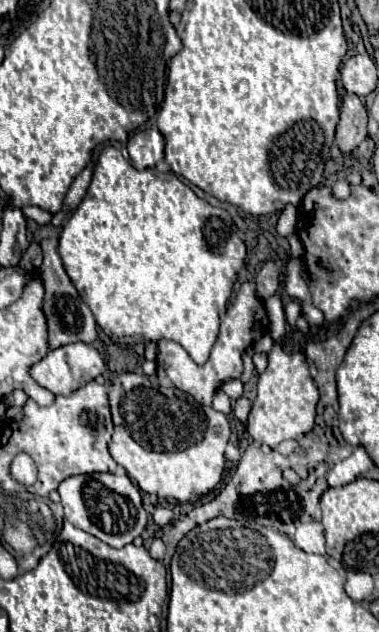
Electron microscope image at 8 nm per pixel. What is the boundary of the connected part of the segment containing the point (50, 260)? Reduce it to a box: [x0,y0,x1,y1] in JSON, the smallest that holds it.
[40,238,96,350]

